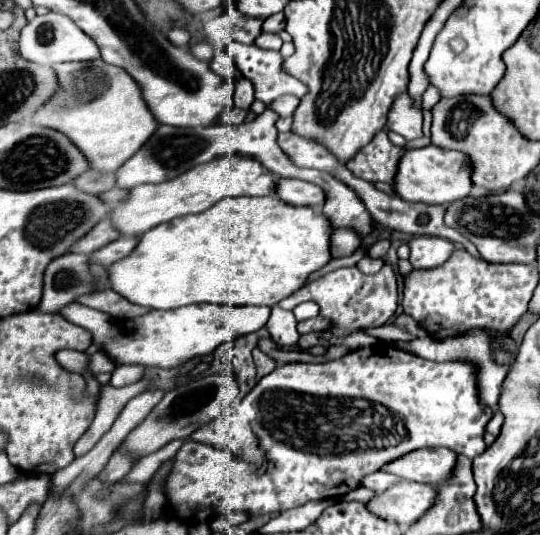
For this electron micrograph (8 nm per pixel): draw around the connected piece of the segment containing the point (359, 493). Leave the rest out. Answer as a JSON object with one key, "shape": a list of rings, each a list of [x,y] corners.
{"shape":[[[359,486],[357,490],[353,490],[353,492],[345,494],[343,498],[345,498],[345,500],[361,500],[363,504],[367,504],[373,496],[375,496],[375,492],[373,492],[373,490],[369,490],[369,488],[365,488],[365,486]]]}

